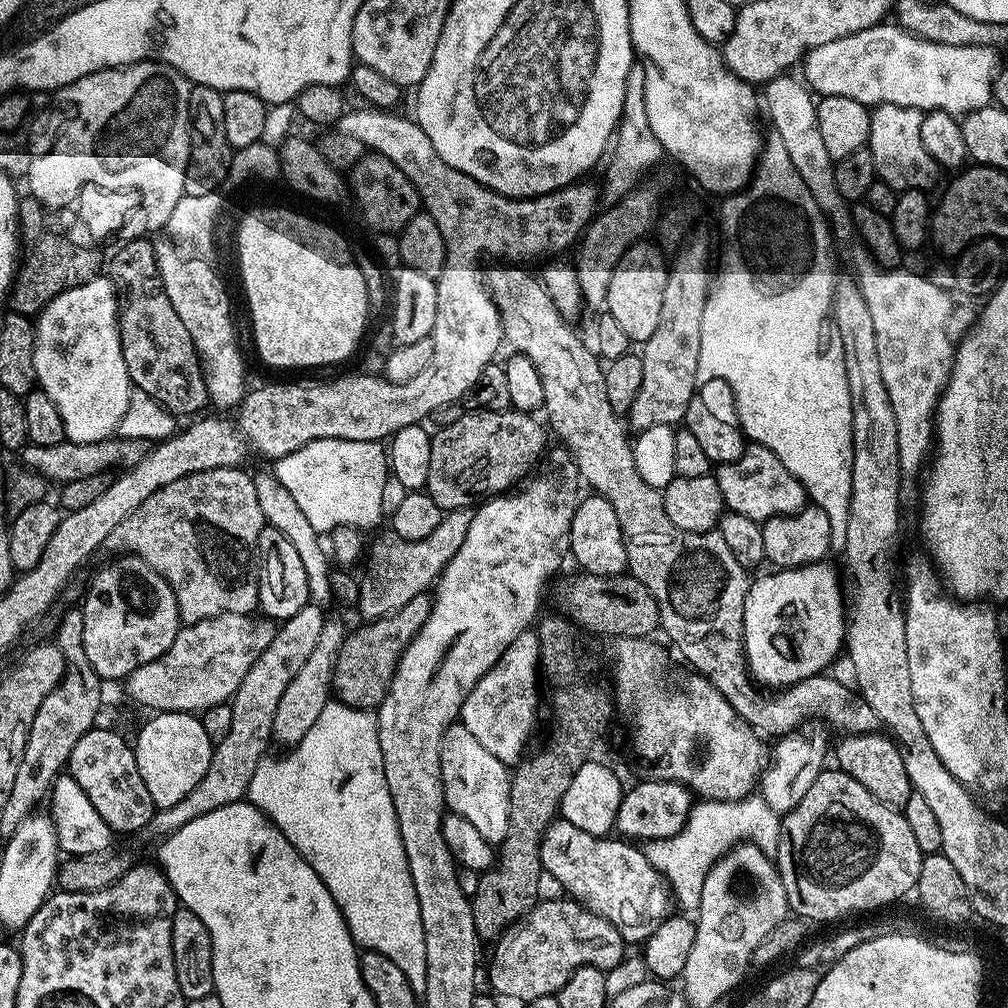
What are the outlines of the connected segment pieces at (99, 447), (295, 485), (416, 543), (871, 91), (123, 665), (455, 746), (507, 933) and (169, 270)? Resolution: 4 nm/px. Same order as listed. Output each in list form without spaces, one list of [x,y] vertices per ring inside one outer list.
[[[109,438],[98,442],[79,444],[73,440],[64,439],[58,446],[38,446],[25,444],[18,453],[19,463],[30,472],[36,472],[49,482],[63,486],[66,482],[74,482],[74,478],[90,478],[90,474],[108,474],[111,468],[130,469],[144,459],[146,448],[139,439]]]
[[[322,438],[286,454],[275,461],[274,475],[280,485],[287,490],[290,498],[298,504],[298,510],[306,514],[310,526],[321,534],[331,534],[338,528],[349,526],[367,530],[382,520],[382,486],[385,485],[390,469],[386,448],[383,443],[371,440],[370,442],[354,442],[342,438]]]
[[[458,508],[445,515],[438,527],[427,538],[407,540],[395,534],[380,536],[371,541],[366,552],[368,565],[364,568],[364,577],[358,580],[358,609],[365,621],[380,620],[383,616],[394,614],[418,594],[428,592],[440,579],[442,570],[458,554],[462,542],[466,542],[466,532],[470,530],[472,512],[467,508]]]
[[[881,22],[866,30],[858,30],[858,34],[834,38],[834,42],[808,49],[808,54],[802,61],[802,76],[809,89],[820,96],[854,98],[854,102],[869,106],[910,106],[921,110],[949,112],[951,116],[963,118],[968,113],[993,103],[992,83],[996,81],[996,73],[1002,64],[999,58],[1001,59],[997,49],[990,46],[946,46],[942,42],[923,40],[895,22]]]
[[[131,554],[117,555],[93,574],[82,607],[82,646],[86,646],[86,658],[90,658],[91,666],[104,682],[123,681],[138,666],[166,654],[182,627],[178,602],[166,578],[146,566],[140,556]]]
[[[454,723],[442,734],[440,747],[442,758],[442,786],[444,802],[448,812],[458,814],[482,834],[489,844],[499,846],[508,833],[510,818],[510,786],[512,777],[509,765],[504,764],[486,746],[478,743],[478,738],[466,730],[462,723]]]
[[[571,898],[563,899],[541,899],[529,916],[525,916],[515,927],[505,928],[491,945],[488,980],[492,983],[491,991],[497,997],[513,996],[516,1000],[527,1002],[555,996],[562,986],[566,986],[566,978],[570,978],[574,970],[582,966],[607,970],[624,960],[626,941],[619,928],[589,912],[583,904]]]
[[[171,238],[157,239],[156,261],[166,298],[174,306],[182,326],[186,326],[200,355],[200,365],[204,367],[204,381],[208,399],[220,408],[235,410],[244,401],[244,356],[240,353],[240,340],[236,337],[236,320],[232,317],[232,300],[228,288],[216,268],[200,256],[187,256],[185,249]]]

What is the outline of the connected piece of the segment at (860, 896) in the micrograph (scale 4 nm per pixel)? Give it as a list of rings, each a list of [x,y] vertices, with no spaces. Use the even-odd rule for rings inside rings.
[[[839,770],[820,772],[818,778],[814,778],[814,786],[810,786],[810,790],[806,790],[802,802],[798,802],[798,806],[794,806],[794,810],[783,813],[780,824],[781,841],[778,842],[778,850],[774,857],[774,863],[777,870],[780,871],[782,886],[786,886],[786,898],[788,899],[789,909],[797,917],[803,918],[805,921],[840,920],[843,916],[850,915],[851,912],[864,912],[867,908],[880,908],[883,904],[892,904],[895,900],[902,899],[907,892],[911,893],[916,887],[925,853],[920,851],[918,841],[910,830],[910,822],[906,822],[901,809],[892,808],[886,802],[874,798],[874,794],[870,794],[870,790],[866,790],[866,786],[862,786],[862,782],[854,782],[854,778],[850,778],[850,774]]]

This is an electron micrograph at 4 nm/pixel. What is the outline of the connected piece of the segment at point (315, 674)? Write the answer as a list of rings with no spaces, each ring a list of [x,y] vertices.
[[[325,619],[322,635],[318,637],[318,646],[314,646],[310,658],[306,658],[306,663],[298,669],[298,674],[290,678],[290,686],[286,686],[286,691],[278,701],[278,710],[274,714],[272,726],[272,738],[277,745],[279,743],[284,744],[283,746],[297,744],[302,738],[306,738],[306,730],[310,730],[310,726],[318,722],[318,714],[322,714],[322,710],[330,702],[334,692],[332,675],[345,635],[346,627],[344,628],[342,621]]]

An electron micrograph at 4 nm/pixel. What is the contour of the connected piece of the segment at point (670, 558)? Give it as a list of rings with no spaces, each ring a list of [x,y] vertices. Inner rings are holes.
[[[500,266],[504,268],[487,269],[486,287],[488,293],[492,295],[492,301],[496,303],[496,309],[500,312],[500,321],[504,327],[504,340],[512,347],[513,353],[530,358],[530,362],[534,362],[534,366],[538,366],[538,378],[542,378],[542,394],[544,395],[543,415],[548,415],[546,424],[549,429],[552,428],[560,435],[559,443],[567,448],[572,455],[580,471],[581,481],[585,485],[588,484],[593,493],[602,498],[606,498],[606,502],[610,502],[610,506],[614,506],[614,514],[618,514],[618,522],[622,526],[622,534],[624,535],[624,545],[626,546],[626,554],[628,555],[628,572],[634,578],[638,578],[638,582],[642,582],[642,586],[646,586],[646,590],[650,590],[650,594],[654,594],[654,602],[658,602],[658,614],[660,615],[660,628],[662,632],[672,639],[672,644],[678,651],[684,655],[684,660],[689,664],[693,673],[705,676],[711,684],[718,690],[718,694],[722,694],[722,698],[726,698],[726,702],[730,702],[730,706],[734,706],[734,710],[748,724],[756,729],[757,733],[763,734],[765,737],[779,738],[788,735],[801,728],[802,725],[812,721],[823,722],[829,729],[837,728],[837,733],[853,736],[854,734],[866,734],[867,732],[877,731],[881,727],[881,722],[874,714],[874,710],[870,710],[870,706],[864,699],[860,697],[860,693],[848,688],[840,680],[835,680],[829,674],[821,674],[811,676],[805,680],[799,680],[796,684],[790,685],[788,688],[781,688],[773,691],[771,694],[765,694],[754,683],[752,673],[748,671],[748,660],[744,657],[744,607],[746,606],[746,594],[750,583],[749,573],[738,562],[738,558],[734,558],[734,554],[730,554],[730,546],[726,546],[725,540],[719,530],[710,532],[687,532],[686,530],[678,530],[678,526],[674,526],[674,522],[670,522],[670,518],[666,518],[666,506],[661,489],[646,486],[646,482],[642,482],[638,470],[634,467],[634,454],[632,453],[632,440],[628,436],[629,429],[626,427],[625,421],[618,414],[614,414],[614,410],[610,407],[610,397],[606,395],[606,378],[604,377],[605,365],[602,363],[599,355],[591,347],[588,348],[580,341],[580,336],[571,328],[571,323],[566,322],[566,318],[558,310],[558,306],[554,306],[554,302],[550,298],[550,294],[545,290],[543,283],[539,279],[536,280],[528,272],[523,272],[520,266]]]

